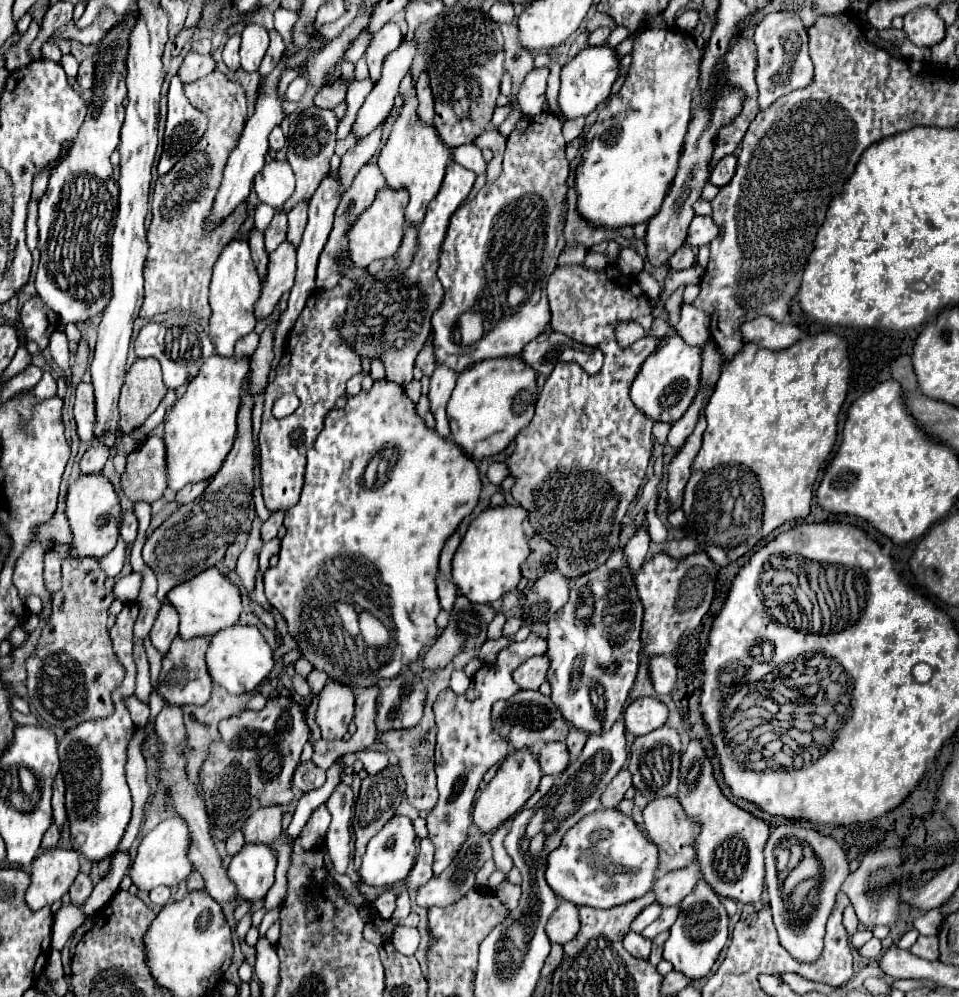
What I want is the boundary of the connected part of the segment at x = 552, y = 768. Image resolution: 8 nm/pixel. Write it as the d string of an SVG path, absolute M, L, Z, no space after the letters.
M548 742L538 754L538 764L542 774L558 776L568 766L568 750L564 742Z

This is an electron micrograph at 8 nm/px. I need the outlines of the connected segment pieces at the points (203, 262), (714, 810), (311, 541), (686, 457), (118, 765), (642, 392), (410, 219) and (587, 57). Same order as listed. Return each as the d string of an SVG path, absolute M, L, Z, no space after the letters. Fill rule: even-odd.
M214 70L208 76L184 84L184 94L190 104L208 116L208 128L202 140L166 174L160 176L152 196L152 222L146 230L148 256L144 262L144 304L140 318L180 308L196 312L204 322L210 318L208 286L212 266L216 264L224 246L234 238L246 218L246 204L240 204L214 234L204 234L202 224L212 208L216 190L222 180L222 170L230 152L236 148L246 122L246 98L240 84Z
M698 740L688 744L688 750L682 756L680 766L680 786L678 800L684 812L700 824L700 834L696 836L694 848L704 880L716 890L718 896L732 898L734 902L754 904L762 898L764 888L764 846L770 836L766 822L754 818L746 810L740 810L732 804L718 788L718 782L712 774L710 758L704 754ZM692 768L698 768L698 778L694 782L686 782Z
M386 378L384 380L376 380L372 390L370 392L360 392L358 396L350 398L346 402L346 406L342 410L332 410L328 412L328 418L324 422L324 430L320 432L320 436L316 438L314 446L308 450L308 464L306 464L306 478L304 478L304 488L302 488L302 496L300 496L300 502L290 508L286 512L286 518L284 518L284 526L286 526L286 536L282 538L282 548L280 548L280 562L276 568L268 570L264 574L264 592L266 592L266 598L268 602L284 616L286 620L286 626L288 626L288 634L296 640L298 644L298 650L302 654L302 658L306 658L316 670L322 670L328 674L330 680L334 682L340 682L344 686L350 686L350 688L368 688L368 686L376 686L380 680L386 680L386 678L394 678L396 674L400 674L400 670L412 662L418 660L422 648L426 644L430 644L434 638L436 638L436 616L440 612L440 602L436 598L436 572L438 572L438 558L440 558L440 550L444 546L444 542L456 532L458 524L476 508L478 504L478 496L480 496L480 476L478 476L478 468L476 464L466 458L466 454L454 446L454 442L448 442L444 438L440 438L440 434L436 434L436 430L428 430L422 422L420 416L416 416L416 410L414 410L414 402L404 394L402 386L394 384L394 382L388 382ZM388 446L396 446L396 452L398 452L398 458L396 458L396 464L388 476L388 480L382 484L382 486L376 486L376 488L368 488L364 484L364 470L368 466L368 462L380 452L380 450L386 450ZM336 600L340 602L346 602L346 604L352 604L356 610L366 610L366 612L384 612L384 614L390 614L390 620L392 620L392 644L394 646L388 646L388 648L380 648L382 652L376 652L376 658L372 658L374 654L366 654L366 652L348 652L348 646L336 646L336 632L334 632L334 626L336 626L336 618L332 618L336 614Z
M702 408L702 414L698 418L698 424L692 432L692 436L688 438L688 442L682 446L682 450L678 450L678 454L674 456L674 460L670 462L668 466L668 486L666 486L666 492L668 492L668 510L674 512L682 506L682 496L684 496L684 486L690 478L690 466L692 466L692 460L694 456L698 454L700 446L702 446L702 434L706 430L706 418L704 418L704 408Z
M126 602L124 610L118 614L116 624L110 628L110 638L118 662L124 666L124 680L112 692L114 712L108 718L84 722L66 732L58 744L60 770L66 780L66 812L70 822L70 842L76 852L80 852L88 862L100 862L116 850L124 830L130 822L132 798L126 784L126 744L132 738L134 724L122 702L122 696L134 694L136 688L136 664L132 656L132 626L138 616L136 602Z
M680 336L668 338L666 342L662 342L658 352L654 352L642 364L630 390L632 402L640 412L644 412L644 416L652 418L654 422L660 420L660 422L674 424L680 416L684 416L684 412L688 410L700 388L700 366L702 366L702 358L698 348L688 346Z
M407 74L400 84L399 93L404 96L404 105L400 116L396 118L396 124L392 126L390 138L386 140L384 148L380 150L378 166L380 166L382 174L386 176L386 184L390 188L408 190L410 202L406 206L406 222L412 226L420 226L430 200L440 190L444 170L452 162L452 158L450 158L450 148L444 146L444 142L440 142L440 136L436 134L436 130L430 126L420 126L417 115L418 100L406 88L415 88L410 74Z
M596 46L596 48L584 48L574 60L570 60L564 68L562 68L562 76L560 76L560 94L558 94L558 108L560 114L566 120L574 120L578 116L588 116L590 112L596 110L598 104L602 104L612 90L614 80L618 78L618 58L614 54L612 48L604 46Z

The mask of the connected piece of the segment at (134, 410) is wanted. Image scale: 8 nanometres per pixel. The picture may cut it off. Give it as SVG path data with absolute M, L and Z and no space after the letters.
M138 358L126 372L120 396L120 432L130 434L156 410L166 394L160 364L154 358Z

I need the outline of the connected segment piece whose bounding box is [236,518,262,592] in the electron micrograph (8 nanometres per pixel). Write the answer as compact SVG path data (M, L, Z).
M256 518L256 522L252 524L252 534L248 536L248 544L246 544L246 550L240 554L238 558L238 564L236 564L236 574L240 576L240 582L244 584L244 588L248 592L254 590L254 584L256 584L256 572L258 572L258 554L260 554L260 548L262 548L262 542L260 542L260 518Z

